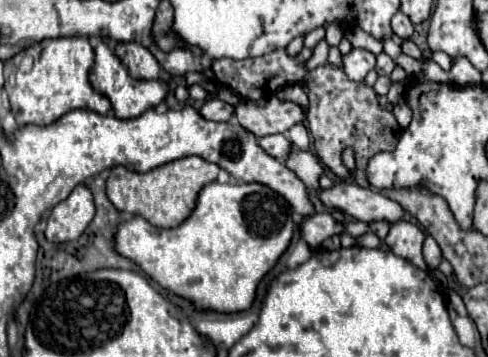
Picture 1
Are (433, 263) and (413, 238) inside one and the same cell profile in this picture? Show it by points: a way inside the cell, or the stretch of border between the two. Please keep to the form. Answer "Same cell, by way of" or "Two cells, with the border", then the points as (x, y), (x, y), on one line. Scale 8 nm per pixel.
Two cells, with the border (426, 234), (422, 246), (422, 254), (425, 263), (427, 264), (428, 270)

